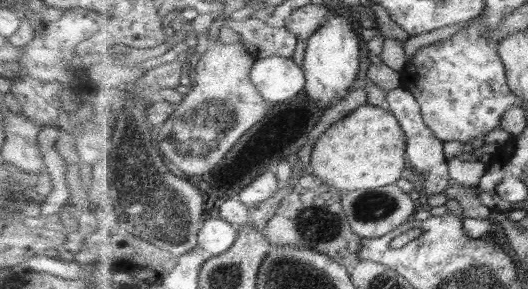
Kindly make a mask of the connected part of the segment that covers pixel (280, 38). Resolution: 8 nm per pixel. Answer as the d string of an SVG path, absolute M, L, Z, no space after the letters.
M250 17L243 21L224 19L224 25L240 34L245 49L255 60L271 56L293 58L299 39L286 27L270 26L266 20Z

